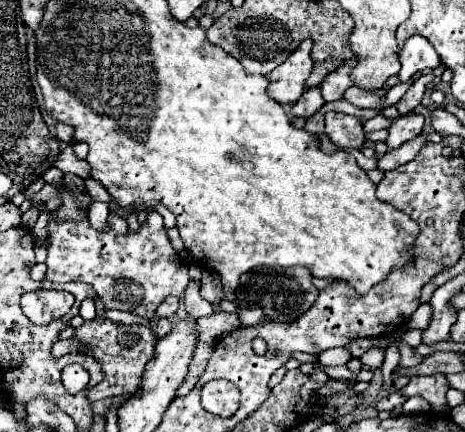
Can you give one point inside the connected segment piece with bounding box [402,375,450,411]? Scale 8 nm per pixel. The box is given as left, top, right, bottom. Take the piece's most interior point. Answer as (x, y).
(433, 388)

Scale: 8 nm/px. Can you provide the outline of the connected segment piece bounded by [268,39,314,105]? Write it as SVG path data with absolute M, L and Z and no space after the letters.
M310 39L304 41L302 47L298 47L286 59L286 63L276 67L268 75L268 81L270 81L268 95L274 97L278 103L282 103L282 105L296 103L298 97L304 93L306 79L314 65L314 61L310 59L310 47L312 47L312 41Z

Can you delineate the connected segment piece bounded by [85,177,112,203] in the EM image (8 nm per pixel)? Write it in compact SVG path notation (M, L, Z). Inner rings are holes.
M89 177L88 179L85 180L85 185L87 191L89 192L94 201L106 203L110 203L110 201L112 201L112 198L108 191L103 187L101 183L92 179L92 177Z

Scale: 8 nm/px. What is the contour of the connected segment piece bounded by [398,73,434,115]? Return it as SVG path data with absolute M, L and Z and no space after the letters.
M428 73L427 75L422 75L418 81L412 83L412 87L410 87L410 89L404 93L404 97L398 101L398 113L400 113L400 115L406 115L406 113L414 111L414 109L420 105L422 95L424 95L424 91L426 91L426 85L431 83L433 79L434 75Z

